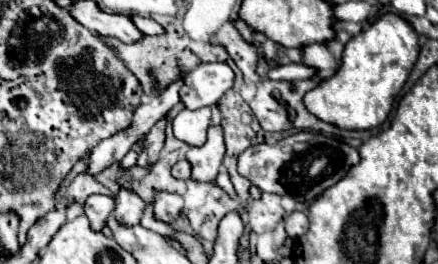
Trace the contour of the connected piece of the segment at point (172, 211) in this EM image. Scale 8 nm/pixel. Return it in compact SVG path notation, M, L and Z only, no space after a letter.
M159 191L155 195L155 219L165 221L165 223L173 223L181 209L183 209L183 197L177 193L169 193L169 191Z

